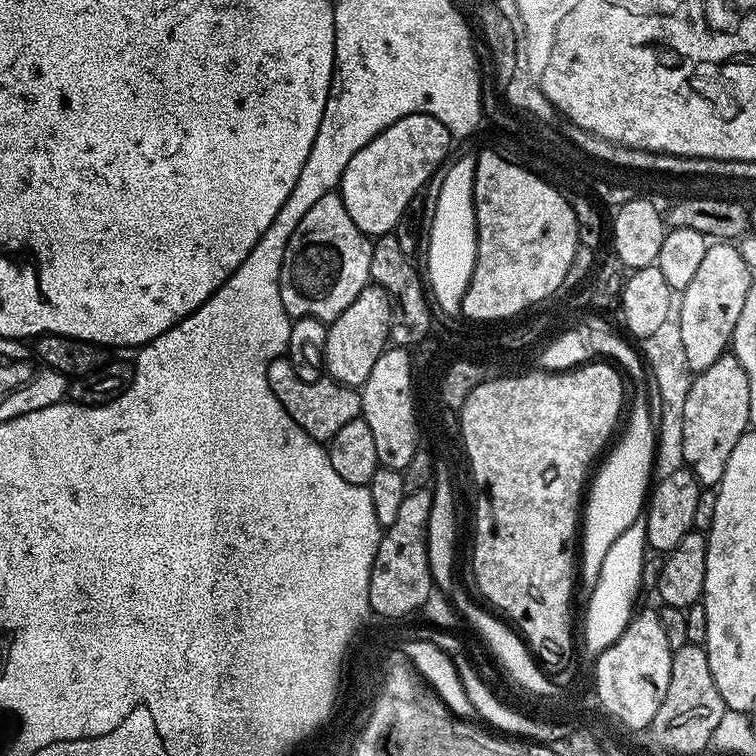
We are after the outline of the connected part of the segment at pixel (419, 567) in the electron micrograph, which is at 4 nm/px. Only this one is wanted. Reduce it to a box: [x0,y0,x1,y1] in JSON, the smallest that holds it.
[368,488,434,620]

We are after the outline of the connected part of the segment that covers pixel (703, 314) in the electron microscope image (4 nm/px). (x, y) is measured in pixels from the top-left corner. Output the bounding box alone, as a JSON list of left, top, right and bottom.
[680,243,753,374]

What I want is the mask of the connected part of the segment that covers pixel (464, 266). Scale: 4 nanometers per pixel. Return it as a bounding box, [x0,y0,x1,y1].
[426,155,476,318]

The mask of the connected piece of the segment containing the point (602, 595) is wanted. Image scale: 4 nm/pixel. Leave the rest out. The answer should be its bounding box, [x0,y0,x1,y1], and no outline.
[583,518,648,654]

